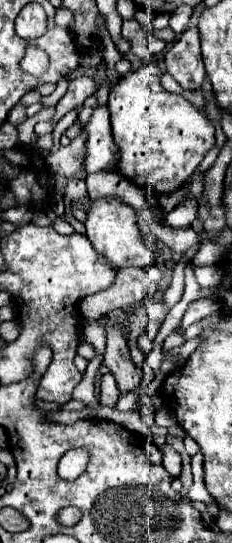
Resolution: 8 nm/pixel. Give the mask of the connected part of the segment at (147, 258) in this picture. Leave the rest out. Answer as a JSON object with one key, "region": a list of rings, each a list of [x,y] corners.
{"region":[[[106,198],[106,200],[90,200],[90,208],[86,212],[86,236],[92,242],[94,250],[106,258],[106,262],[114,270],[138,266],[138,268],[148,268],[148,264],[154,264],[154,254],[146,248],[146,244],[140,238],[138,226],[136,226],[136,212],[128,204],[122,204],[116,198]]]}

